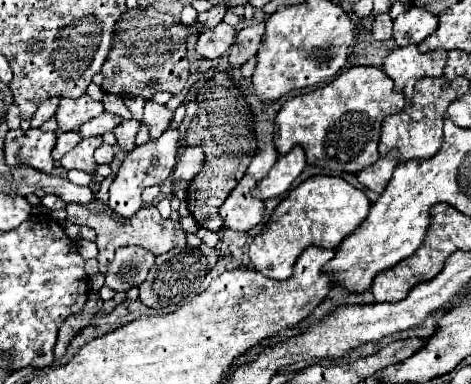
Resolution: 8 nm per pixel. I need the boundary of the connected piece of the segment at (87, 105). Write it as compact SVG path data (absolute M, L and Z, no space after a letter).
M83 94L81 98L61 98L59 110L55 114L59 122L59 132L69 132L69 130L79 130L81 124L87 120L99 116L103 112L103 104L93 100L91 96Z

